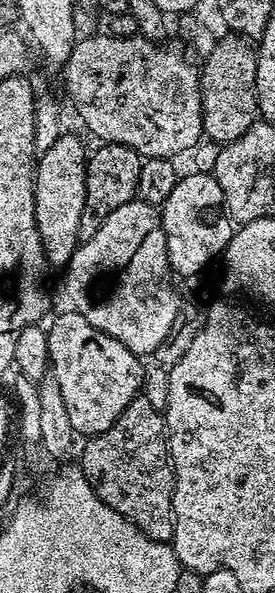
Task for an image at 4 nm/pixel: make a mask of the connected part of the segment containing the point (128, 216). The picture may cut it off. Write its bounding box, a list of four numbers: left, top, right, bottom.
[52,198,180,358]

